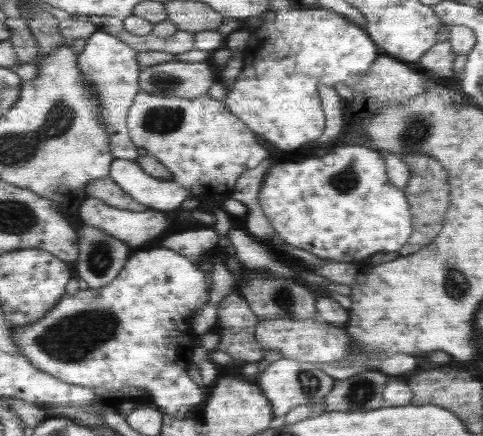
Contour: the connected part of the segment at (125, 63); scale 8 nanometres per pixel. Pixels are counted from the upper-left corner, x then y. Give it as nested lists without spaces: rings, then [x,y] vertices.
[[[96,31],[91,37],[88,37],[84,50],[80,53],[80,60],[78,60],[81,74],[85,74],[85,80],[93,86],[93,90],[97,92],[97,98],[100,99],[101,122],[103,122],[105,130],[109,130],[109,135],[112,136],[114,160],[136,160],[139,156],[126,125],[128,110],[140,91],[136,80],[139,78],[142,67],[137,63],[137,53],[116,36],[104,31]]]

